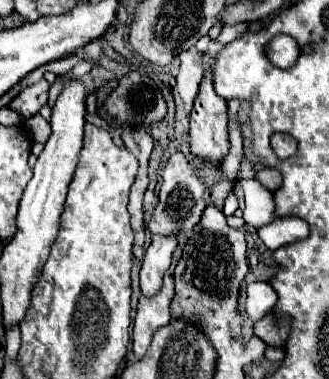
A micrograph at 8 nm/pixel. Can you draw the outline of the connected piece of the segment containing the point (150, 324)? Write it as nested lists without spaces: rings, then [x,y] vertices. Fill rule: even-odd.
[[[166,273],[162,287],[158,289],[156,295],[152,297],[140,297],[138,301],[138,315],[134,319],[134,327],[132,327],[132,349],[136,359],[140,359],[150,341],[152,341],[152,333],[166,325],[166,321],[170,321],[170,301],[174,297],[174,281],[172,275]]]

